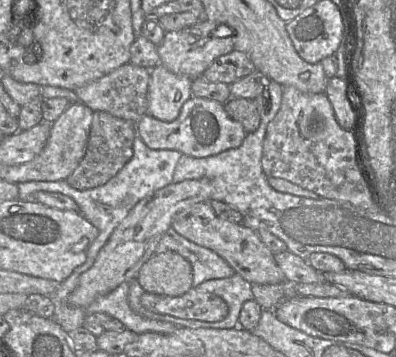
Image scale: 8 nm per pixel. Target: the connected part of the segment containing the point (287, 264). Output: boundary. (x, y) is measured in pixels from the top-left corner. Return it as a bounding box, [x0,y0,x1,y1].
[273,250,326,283]

